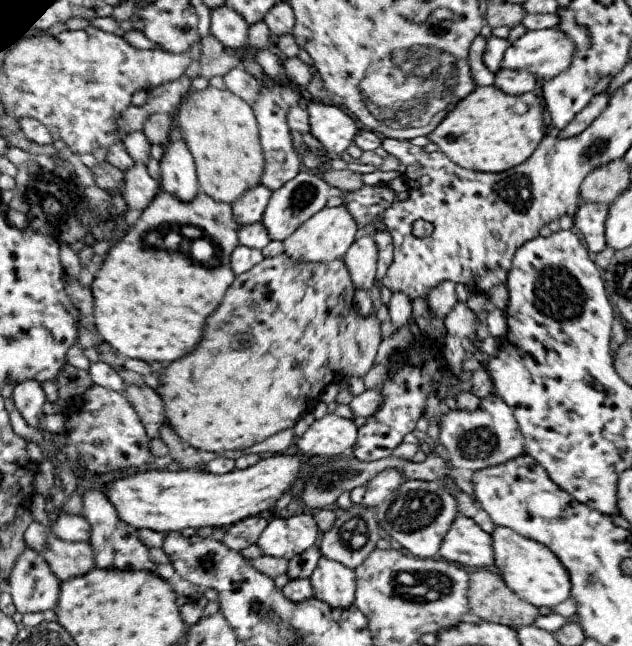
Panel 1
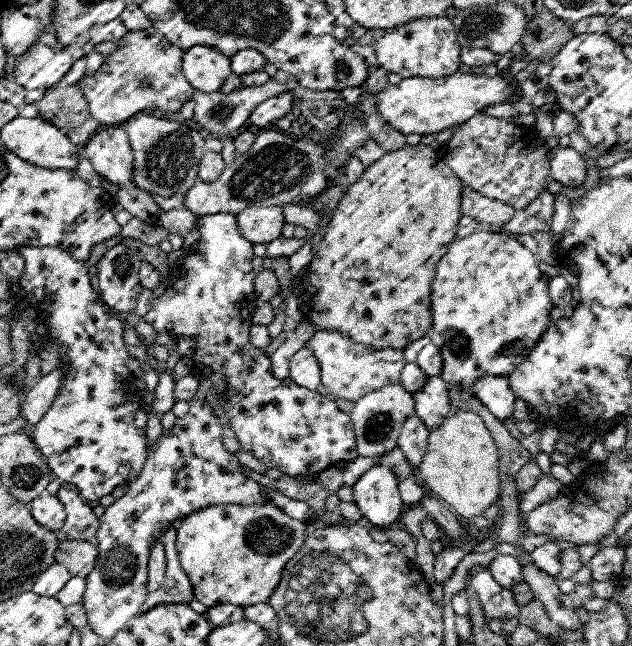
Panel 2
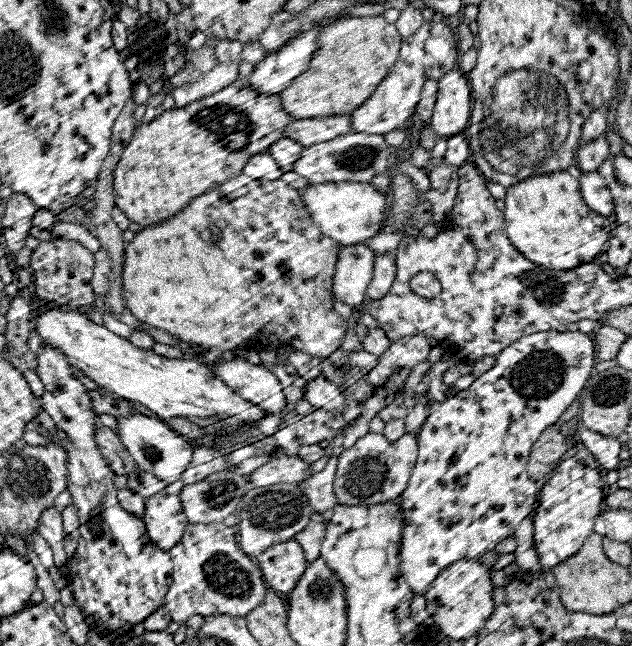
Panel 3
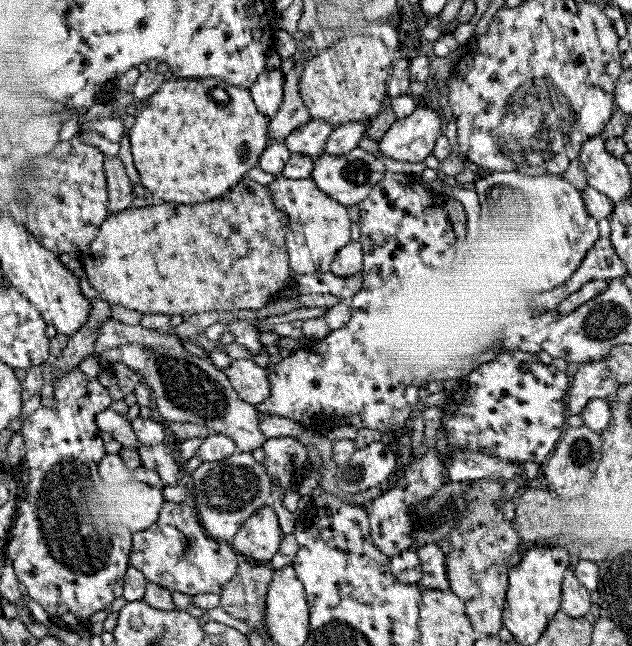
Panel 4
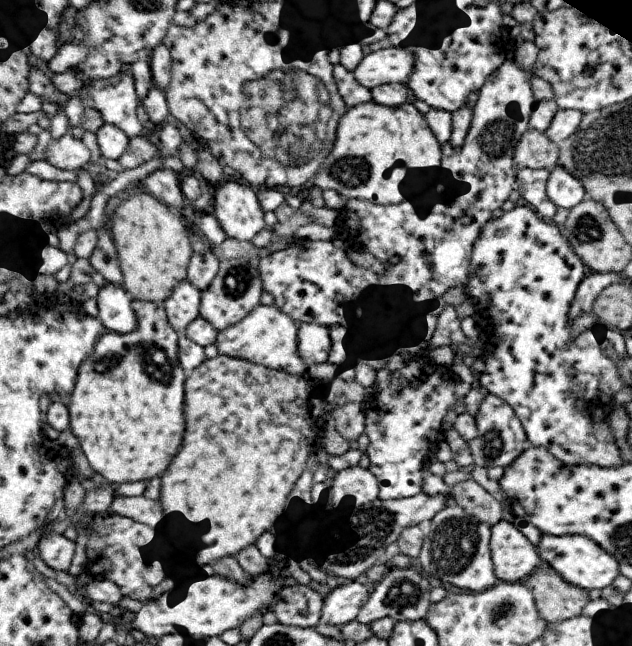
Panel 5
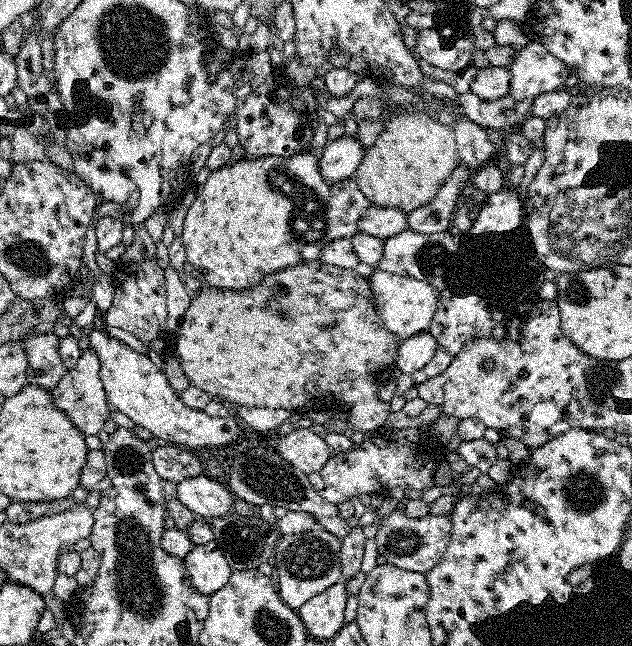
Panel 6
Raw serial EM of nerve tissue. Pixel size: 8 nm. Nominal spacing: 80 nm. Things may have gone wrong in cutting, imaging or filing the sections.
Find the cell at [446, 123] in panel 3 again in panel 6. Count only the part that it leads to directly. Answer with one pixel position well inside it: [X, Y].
[495, 222]

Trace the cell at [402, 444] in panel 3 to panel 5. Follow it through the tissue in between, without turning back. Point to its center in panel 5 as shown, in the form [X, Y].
[502, 435]

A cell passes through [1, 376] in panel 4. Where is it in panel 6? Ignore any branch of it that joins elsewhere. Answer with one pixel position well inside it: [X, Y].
[40, 455]

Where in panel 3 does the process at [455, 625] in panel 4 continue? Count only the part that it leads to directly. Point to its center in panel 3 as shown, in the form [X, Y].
[459, 593]

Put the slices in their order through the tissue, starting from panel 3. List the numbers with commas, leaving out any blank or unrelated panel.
3, 1, 6, 5, 2, 4

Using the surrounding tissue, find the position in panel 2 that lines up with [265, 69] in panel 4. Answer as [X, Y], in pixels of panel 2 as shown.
[513, 399]

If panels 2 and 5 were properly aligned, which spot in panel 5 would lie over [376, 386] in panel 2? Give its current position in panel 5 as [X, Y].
[241, 325]

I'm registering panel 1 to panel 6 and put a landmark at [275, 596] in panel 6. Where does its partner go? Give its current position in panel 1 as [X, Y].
[406, 560]

